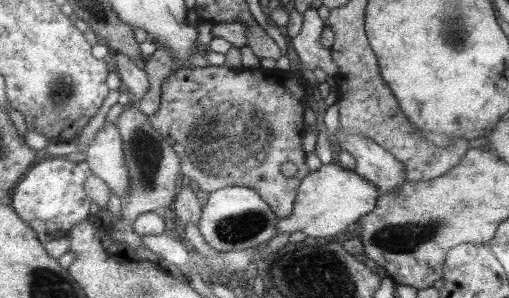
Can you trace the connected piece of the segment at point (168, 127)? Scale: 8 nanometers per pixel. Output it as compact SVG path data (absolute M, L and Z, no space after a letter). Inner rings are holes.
M225 66L193 67L191 69L175 69L171 75L163 80L160 86L159 106L157 112L153 116L148 116L147 122L151 123L153 130L161 135L162 139L166 139L181 160L180 173L183 174L185 181L190 183L195 189L203 190L203 192L213 192L227 186L245 186L252 187L254 191L269 205L269 209L275 213L279 220L287 218L295 209L295 200L297 189L300 182L309 174L309 162L305 162L305 158L309 158L309 154L305 154L303 150L303 136L305 136L305 110L309 110L309 94L305 93L305 87L309 86L305 79L299 78L299 75L293 71L281 71L277 69L264 69L261 66L257 68L241 68L231 69ZM285 162L291 162L297 168L296 172L289 177L285 174Z

